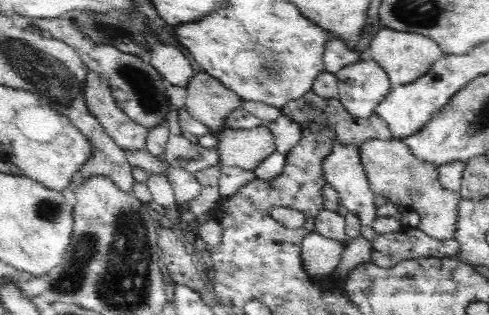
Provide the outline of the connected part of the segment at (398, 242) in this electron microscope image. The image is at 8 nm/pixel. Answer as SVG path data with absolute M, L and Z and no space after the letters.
M403 226L398 231L389 231L373 239L371 262L380 267L393 267L403 260L416 260L420 257L453 257L460 252L460 242L455 238L438 240L428 236L417 227Z

